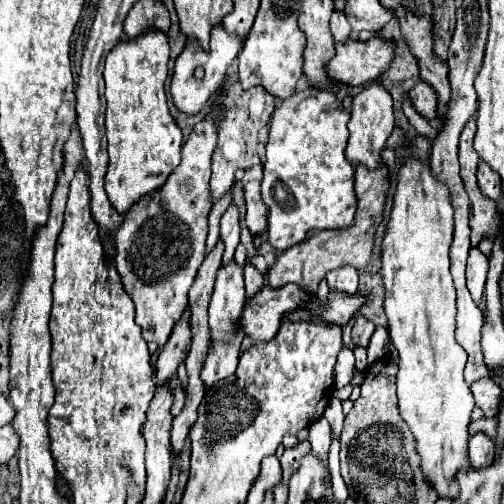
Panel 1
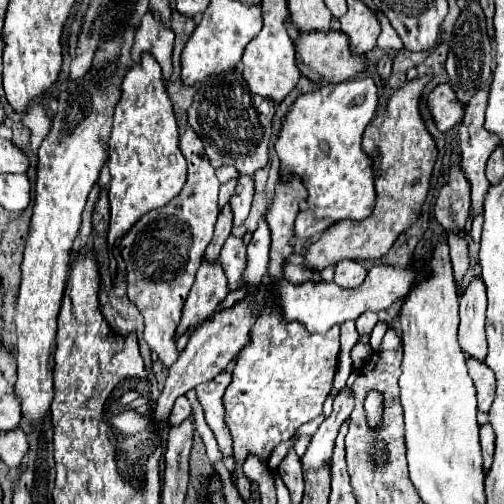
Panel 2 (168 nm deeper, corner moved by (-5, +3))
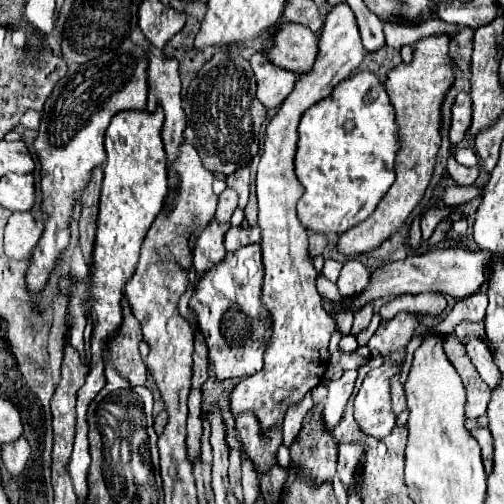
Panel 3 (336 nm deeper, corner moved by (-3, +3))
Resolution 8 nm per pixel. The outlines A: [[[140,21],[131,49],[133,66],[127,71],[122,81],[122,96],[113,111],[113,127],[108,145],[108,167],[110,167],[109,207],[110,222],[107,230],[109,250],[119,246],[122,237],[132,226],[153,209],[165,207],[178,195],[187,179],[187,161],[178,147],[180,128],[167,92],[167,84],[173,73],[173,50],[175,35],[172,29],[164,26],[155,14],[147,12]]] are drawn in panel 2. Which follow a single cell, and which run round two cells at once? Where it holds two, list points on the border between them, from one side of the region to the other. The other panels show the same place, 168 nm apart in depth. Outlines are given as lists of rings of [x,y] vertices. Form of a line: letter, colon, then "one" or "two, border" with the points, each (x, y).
A: two, border (134, 64), (147, 52), (157, 62), (161, 78), (166, 84)

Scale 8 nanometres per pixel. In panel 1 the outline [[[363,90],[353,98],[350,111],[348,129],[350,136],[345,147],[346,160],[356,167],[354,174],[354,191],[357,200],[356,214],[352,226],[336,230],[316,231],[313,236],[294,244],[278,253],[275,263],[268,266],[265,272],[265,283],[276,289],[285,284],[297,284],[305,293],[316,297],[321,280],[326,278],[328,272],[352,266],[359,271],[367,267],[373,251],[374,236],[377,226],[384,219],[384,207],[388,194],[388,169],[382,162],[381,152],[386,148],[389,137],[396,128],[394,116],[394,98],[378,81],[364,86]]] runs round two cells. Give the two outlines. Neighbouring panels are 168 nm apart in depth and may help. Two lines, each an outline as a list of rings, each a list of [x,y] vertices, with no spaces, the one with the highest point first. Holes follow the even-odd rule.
[[[374,81],[364,86],[363,90],[353,98],[350,111],[350,119],[348,129],[350,136],[348,138],[347,147],[345,147],[346,160],[352,166],[364,165],[368,169],[378,169],[382,165],[382,156],[384,148],[386,148],[389,137],[393,135],[396,128],[396,120],[394,116],[394,98],[378,81]]]
[[[384,163],[378,169],[368,169],[364,165],[358,165],[354,174],[357,209],[353,225],[336,230],[316,231],[310,238],[278,253],[275,263],[268,266],[267,272],[265,272],[266,285],[276,289],[285,286],[285,284],[297,284],[299,288],[304,289],[305,293],[316,297],[319,284],[321,280],[326,278],[328,272],[347,265],[357,271],[367,267],[373,251],[377,226],[384,219],[383,209],[386,205],[385,199],[389,187],[387,178],[388,169]]]

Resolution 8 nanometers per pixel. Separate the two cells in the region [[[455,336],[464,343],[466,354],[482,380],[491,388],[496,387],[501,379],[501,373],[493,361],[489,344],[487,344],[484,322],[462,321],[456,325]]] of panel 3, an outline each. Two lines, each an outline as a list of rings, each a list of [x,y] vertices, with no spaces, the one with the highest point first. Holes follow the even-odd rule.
[[[462,321],[462,323],[456,325],[455,336],[457,336],[459,341],[465,341],[467,335],[469,334],[478,334],[478,336],[484,339],[484,342],[487,342],[485,337],[485,328],[483,321]]]
[[[469,334],[463,341],[466,354],[470,357],[470,361],[476,367],[478,374],[482,377],[488,386],[496,387],[501,379],[500,370],[493,361],[489,344],[484,342],[478,334]]]

